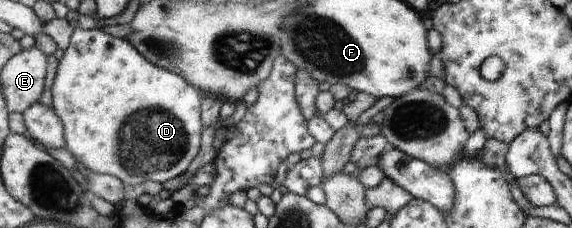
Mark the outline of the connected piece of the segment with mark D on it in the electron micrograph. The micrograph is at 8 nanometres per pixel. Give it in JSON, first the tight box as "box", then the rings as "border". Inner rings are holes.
{"box":[53,26,203,185],"border":[[[76,26],[71,47],[65,52],[58,66],[53,86],[53,100],[56,112],[59,114],[59,117],[63,118],[66,125],[67,149],[71,150],[87,168],[100,174],[117,176],[127,185],[141,185],[147,180],[163,184],[171,181],[171,179],[175,179],[177,175],[185,173],[185,169],[189,167],[189,163],[195,159],[195,155],[199,151],[199,133],[203,129],[201,111],[199,111],[199,103],[201,103],[199,92],[195,89],[195,86],[192,86],[190,82],[182,78],[179,74],[151,63],[130,40],[115,37],[115,35],[106,33],[101,28],[87,30]]]}

